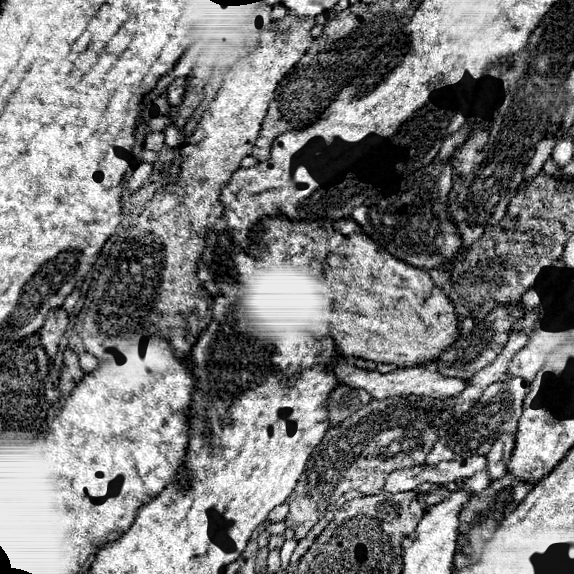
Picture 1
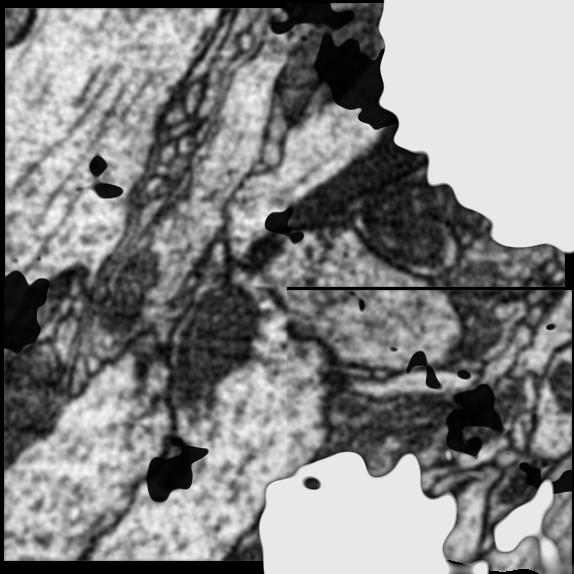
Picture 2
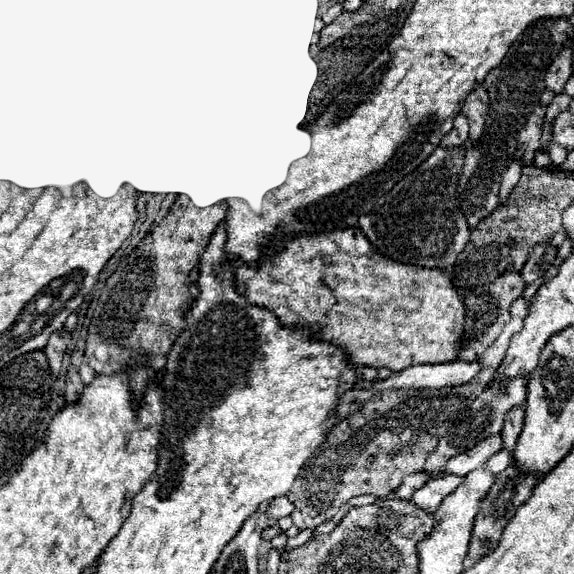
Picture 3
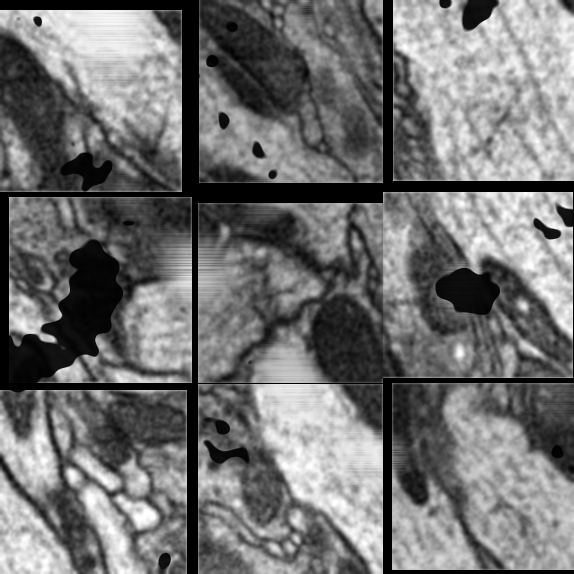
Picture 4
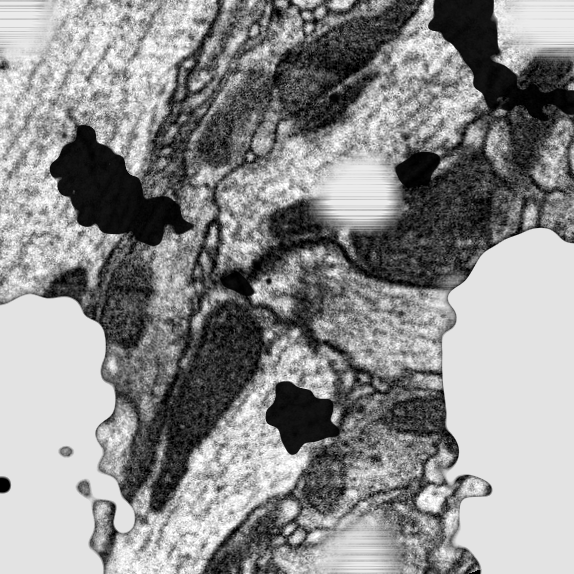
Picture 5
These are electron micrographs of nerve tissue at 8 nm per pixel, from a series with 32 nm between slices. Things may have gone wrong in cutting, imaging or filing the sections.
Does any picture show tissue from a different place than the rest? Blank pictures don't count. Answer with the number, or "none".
none

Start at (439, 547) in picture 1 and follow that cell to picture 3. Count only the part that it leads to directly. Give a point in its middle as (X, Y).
(441, 553)

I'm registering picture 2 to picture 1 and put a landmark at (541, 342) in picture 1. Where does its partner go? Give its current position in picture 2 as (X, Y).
(546, 339)

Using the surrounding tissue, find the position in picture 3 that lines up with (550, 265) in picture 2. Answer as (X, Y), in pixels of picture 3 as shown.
(554, 241)

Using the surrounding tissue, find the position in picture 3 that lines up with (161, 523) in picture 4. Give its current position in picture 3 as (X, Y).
(409, 506)

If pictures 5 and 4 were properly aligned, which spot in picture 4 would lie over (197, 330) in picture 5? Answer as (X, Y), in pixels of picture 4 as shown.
(376, 323)

